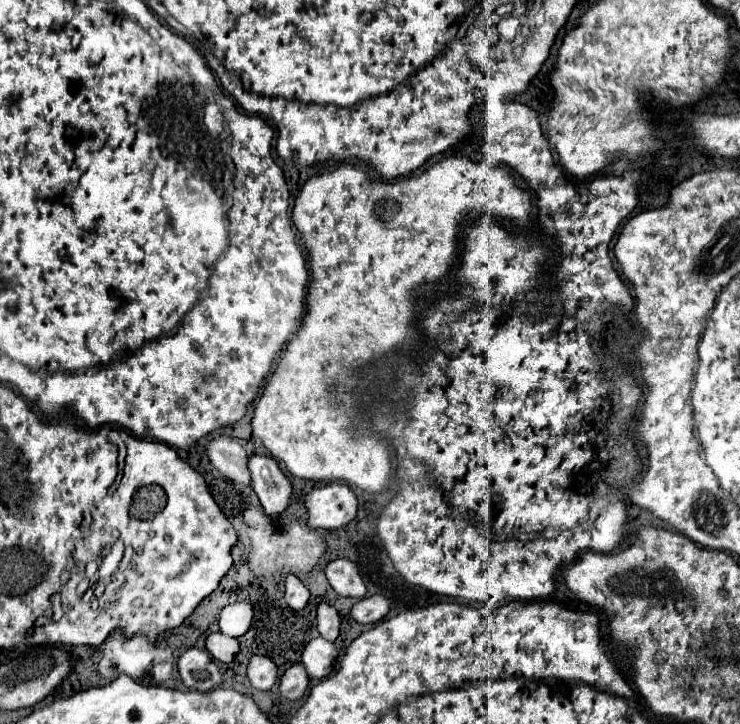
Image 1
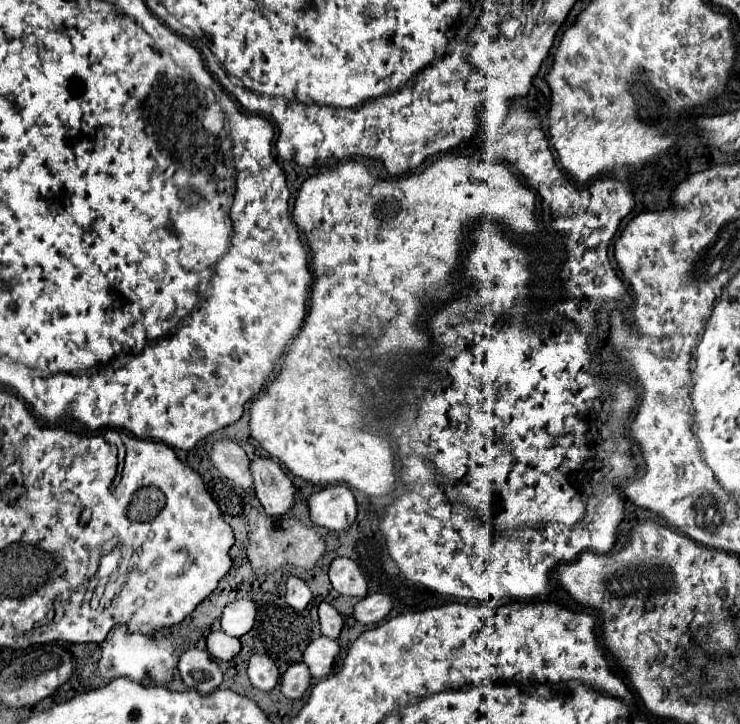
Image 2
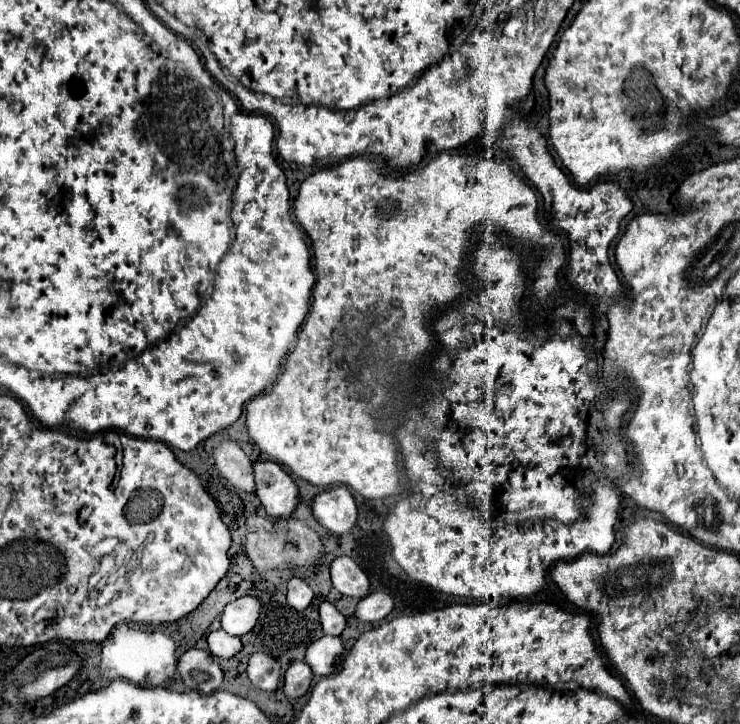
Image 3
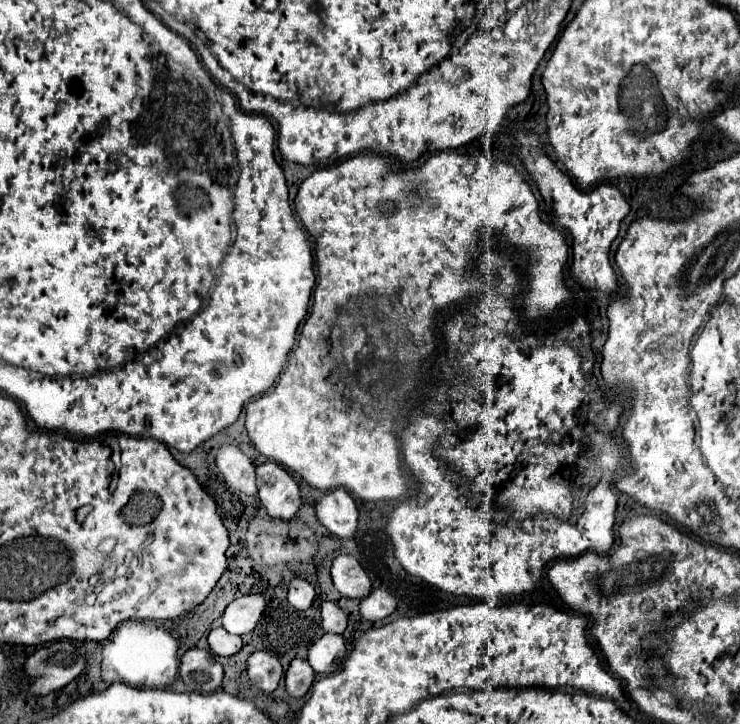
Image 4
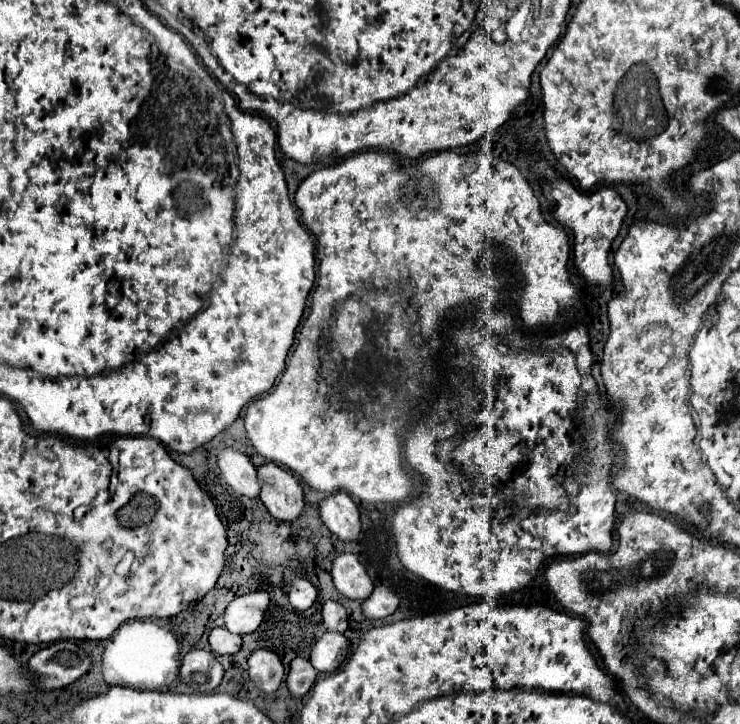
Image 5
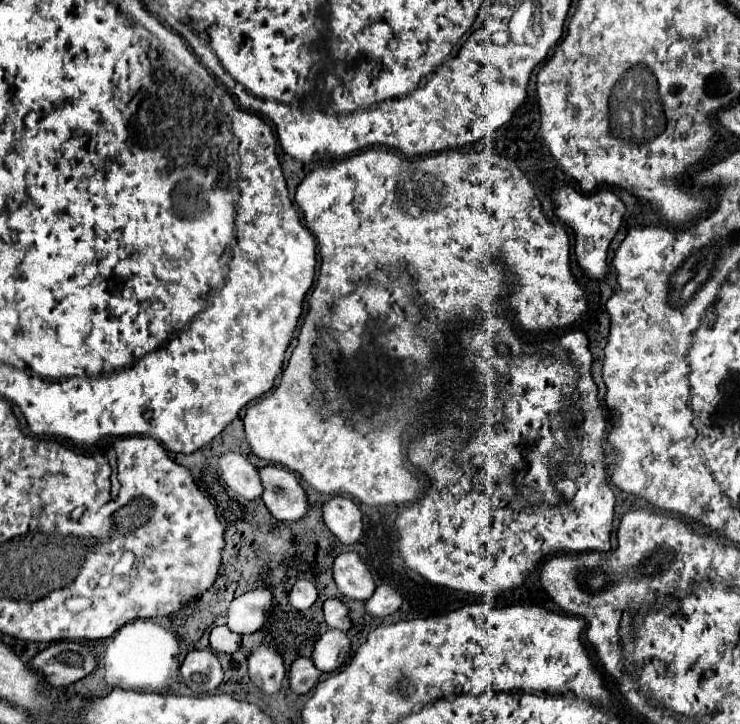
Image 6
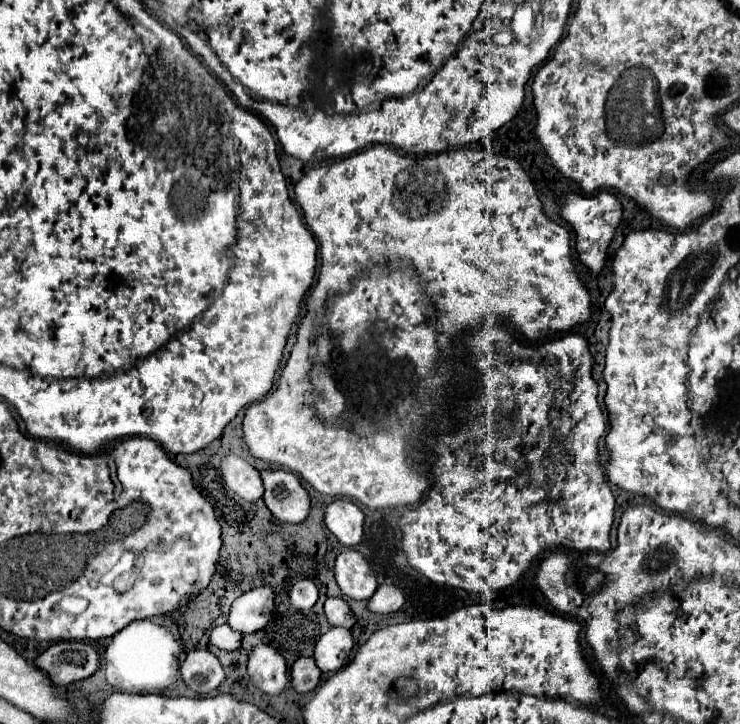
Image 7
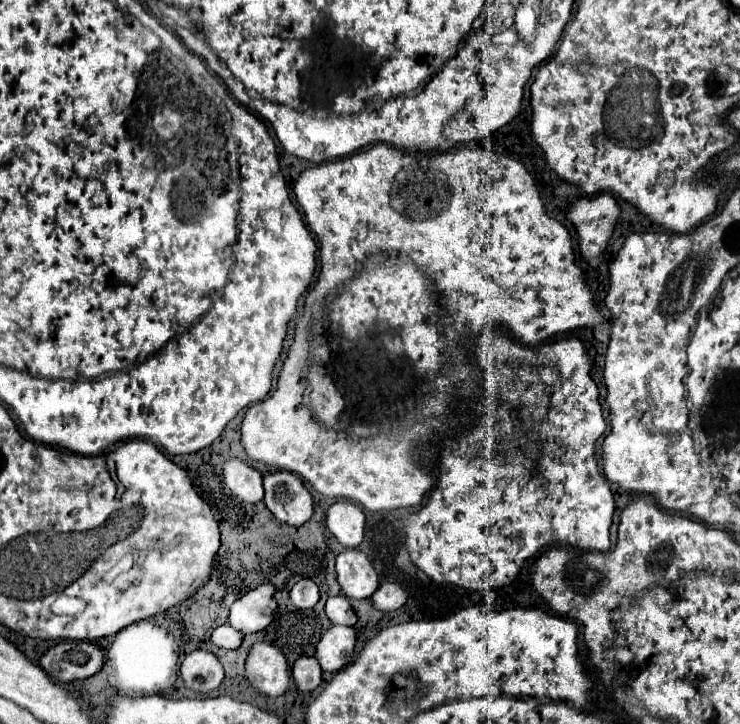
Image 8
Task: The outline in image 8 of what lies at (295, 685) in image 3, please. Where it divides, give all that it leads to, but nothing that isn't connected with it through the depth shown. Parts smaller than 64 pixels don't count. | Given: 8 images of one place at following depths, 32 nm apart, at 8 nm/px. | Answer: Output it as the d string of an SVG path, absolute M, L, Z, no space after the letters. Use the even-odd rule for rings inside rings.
M302 656L292 668L292 678L300 692L312 692L322 682L322 668L318 666L318 660L314 660L314 656Z

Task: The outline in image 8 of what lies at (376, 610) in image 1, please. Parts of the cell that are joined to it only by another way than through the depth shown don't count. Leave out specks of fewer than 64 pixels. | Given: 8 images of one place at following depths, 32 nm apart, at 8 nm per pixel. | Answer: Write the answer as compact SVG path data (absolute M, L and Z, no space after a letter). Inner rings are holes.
M390 582L390 584L382 584L374 592L372 602L378 610L398 610L400 606L404 606L406 598L408 598L406 590L398 582Z

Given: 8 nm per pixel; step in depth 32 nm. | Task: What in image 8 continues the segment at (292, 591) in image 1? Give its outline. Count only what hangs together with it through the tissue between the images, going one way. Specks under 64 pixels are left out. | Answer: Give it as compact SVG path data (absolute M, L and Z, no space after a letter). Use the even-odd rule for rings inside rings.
M302 578L290 590L290 600L298 610L306 610L306 608L316 606L316 602L320 600L320 590L318 590L314 580Z

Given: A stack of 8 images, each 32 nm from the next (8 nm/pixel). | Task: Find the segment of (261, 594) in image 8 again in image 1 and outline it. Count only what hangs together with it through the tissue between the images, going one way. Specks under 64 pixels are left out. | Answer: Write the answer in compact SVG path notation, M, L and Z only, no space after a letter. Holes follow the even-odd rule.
M250 602L228 604L220 614L220 632L232 638L238 638L248 632L254 620L254 608Z

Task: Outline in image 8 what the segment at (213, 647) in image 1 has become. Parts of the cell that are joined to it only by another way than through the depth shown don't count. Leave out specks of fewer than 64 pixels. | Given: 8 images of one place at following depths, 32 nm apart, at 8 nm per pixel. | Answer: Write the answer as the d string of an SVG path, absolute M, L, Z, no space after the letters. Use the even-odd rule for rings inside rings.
M222 624L212 632L212 642L220 648L232 648L234 650L242 644L242 638L244 638L244 634L240 630L232 628L230 624Z

